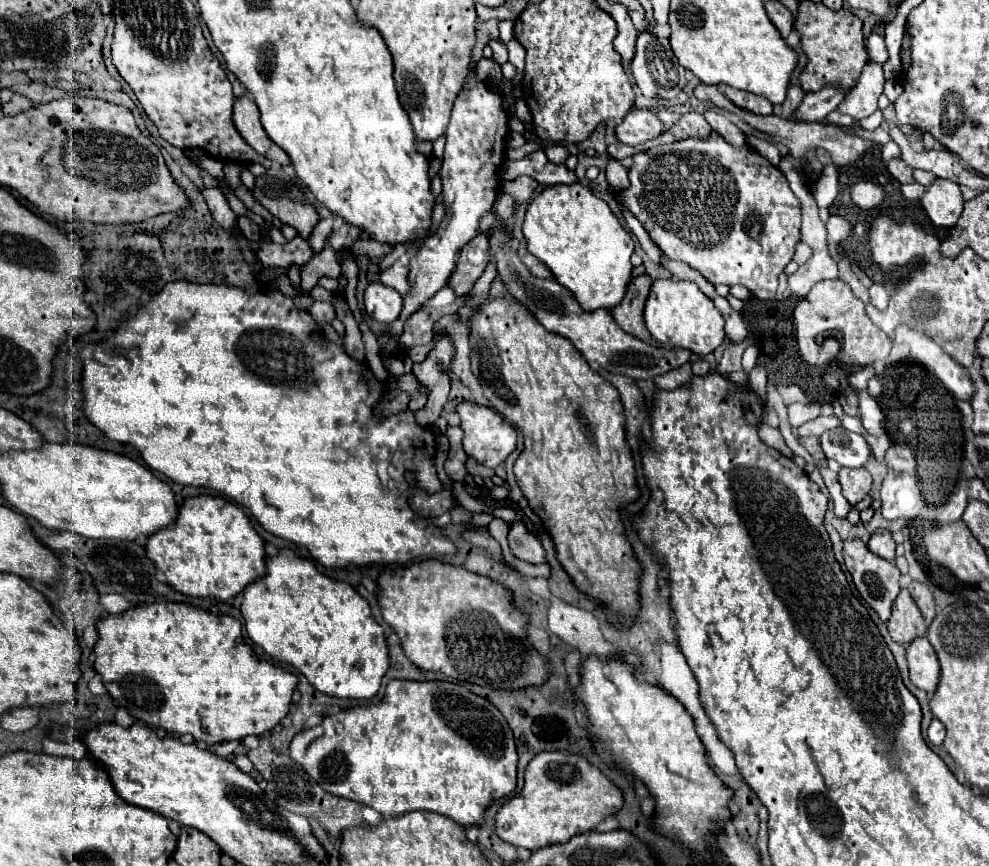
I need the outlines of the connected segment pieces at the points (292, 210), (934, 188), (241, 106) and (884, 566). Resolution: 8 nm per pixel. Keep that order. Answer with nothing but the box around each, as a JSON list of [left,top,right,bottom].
[[253,175,319,239],[921,179,963,227],[233,95,289,165],[843,539,901,621]]

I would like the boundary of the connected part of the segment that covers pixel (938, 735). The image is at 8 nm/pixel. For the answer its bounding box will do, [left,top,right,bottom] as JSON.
[927,719,945,745]

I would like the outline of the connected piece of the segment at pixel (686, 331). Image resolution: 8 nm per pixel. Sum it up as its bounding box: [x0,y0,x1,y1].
[645,279,725,357]

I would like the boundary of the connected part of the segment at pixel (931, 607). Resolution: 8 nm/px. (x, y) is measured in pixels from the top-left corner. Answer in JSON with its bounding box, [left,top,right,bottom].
[907,581,935,625]

